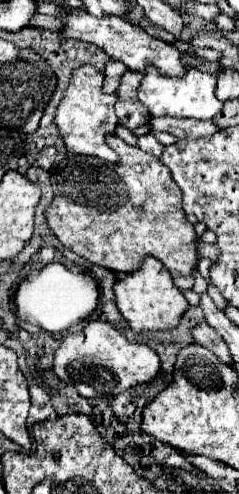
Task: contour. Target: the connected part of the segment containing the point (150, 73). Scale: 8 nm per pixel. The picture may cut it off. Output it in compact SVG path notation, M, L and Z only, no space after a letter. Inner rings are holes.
M147 64L143 80L139 84L139 100L145 104L151 116L179 116L193 120L209 120L221 112L223 102L215 98L215 76L201 72L199 68L187 68L183 76L163 76L153 64Z

